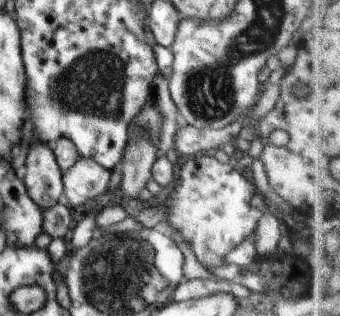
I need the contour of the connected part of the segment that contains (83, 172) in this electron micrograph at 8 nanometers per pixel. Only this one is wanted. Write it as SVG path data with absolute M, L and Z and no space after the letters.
M77 159L63 174L64 194L68 206L85 206L85 201L91 201L97 195L106 193L111 172L93 159Z

